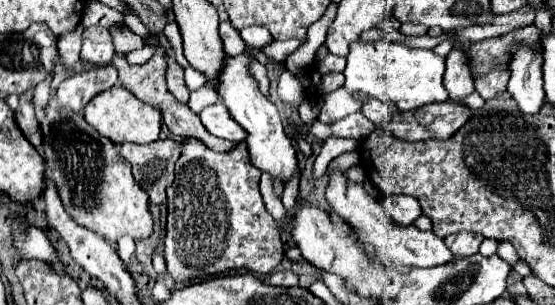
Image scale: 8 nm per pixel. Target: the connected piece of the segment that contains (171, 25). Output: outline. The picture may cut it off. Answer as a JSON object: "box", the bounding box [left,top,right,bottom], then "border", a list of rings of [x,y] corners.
{"box":[163,21,189,69],"border":[[[169,21],[169,23],[165,25],[163,33],[165,33],[165,37],[171,41],[171,45],[173,45],[175,61],[177,61],[183,69],[187,69],[187,67],[189,67],[189,63],[187,63],[187,59],[185,59],[185,55],[183,55],[183,47],[181,47],[181,45],[183,45],[183,39],[181,39],[181,33],[179,33],[177,23],[175,23],[175,21]]]}

